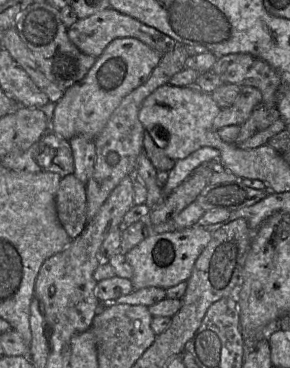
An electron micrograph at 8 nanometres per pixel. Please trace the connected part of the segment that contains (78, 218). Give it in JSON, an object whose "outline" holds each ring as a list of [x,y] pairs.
{"outline":[[[74,174],[61,178],[56,194],[56,212],[72,240],[82,233],[87,224],[86,209],[86,185]]]}

